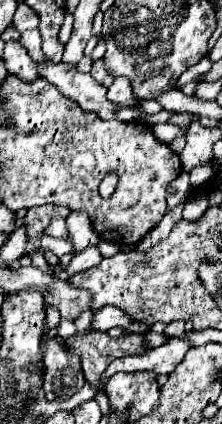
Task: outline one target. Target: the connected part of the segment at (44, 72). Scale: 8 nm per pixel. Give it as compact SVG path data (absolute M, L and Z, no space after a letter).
M47 58L37 62L37 68L41 78L49 80L61 94L75 100L83 110L95 112L103 120L123 120L123 122L137 120L137 114L133 110L109 102L107 88L99 86L91 78L91 74L81 74L77 72L77 68L67 66L67 62L55 64Z

